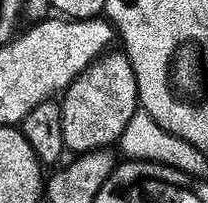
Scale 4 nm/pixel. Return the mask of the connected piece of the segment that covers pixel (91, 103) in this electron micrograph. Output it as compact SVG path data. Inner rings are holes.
M120 50L105 52L72 79L62 93L59 106L65 149L72 154L93 152L95 148L111 145L111 140L119 141L139 103L138 82L127 56Z

